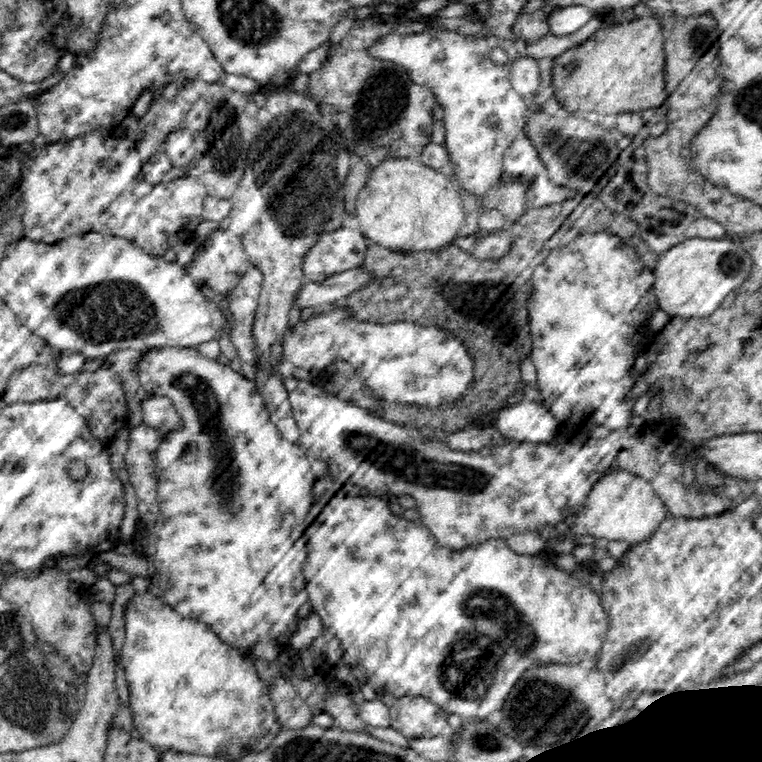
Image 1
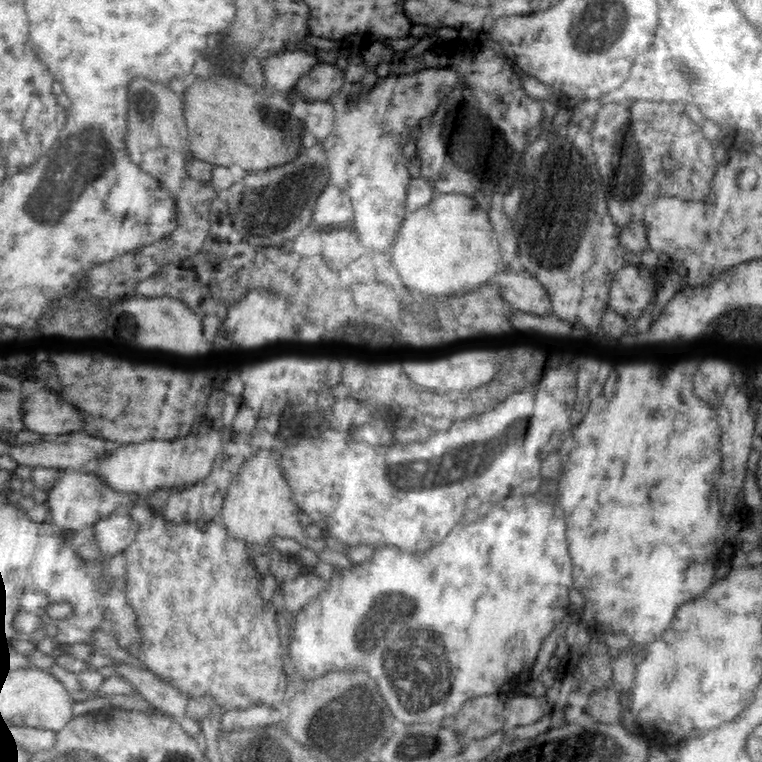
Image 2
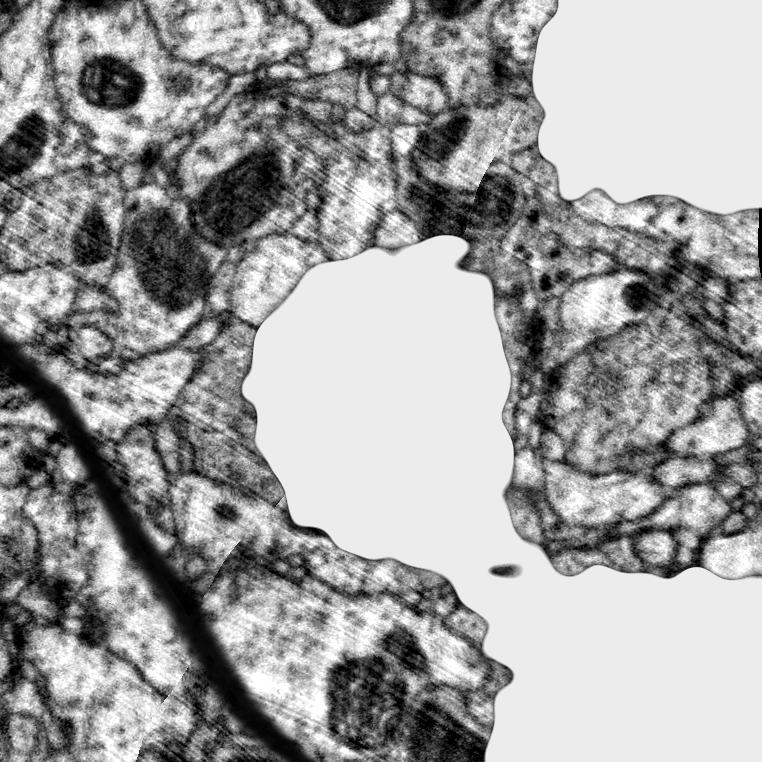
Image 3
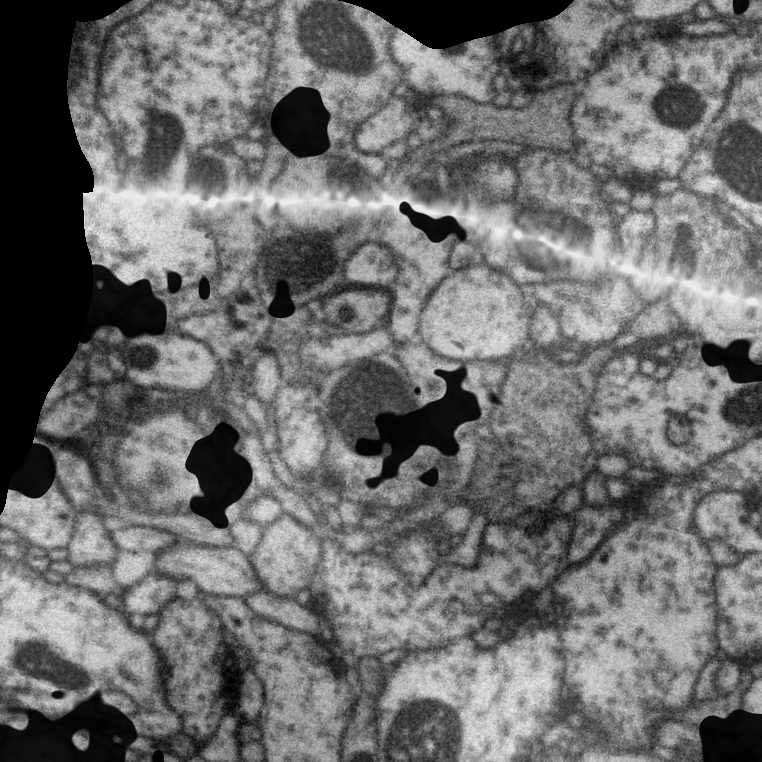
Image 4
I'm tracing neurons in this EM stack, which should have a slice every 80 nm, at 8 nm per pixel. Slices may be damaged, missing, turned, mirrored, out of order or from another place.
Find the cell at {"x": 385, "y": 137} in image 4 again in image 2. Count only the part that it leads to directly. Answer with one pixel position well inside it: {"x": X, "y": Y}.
{"x": 281, "y": 71}

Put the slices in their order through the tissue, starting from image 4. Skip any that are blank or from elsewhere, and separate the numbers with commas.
4, 3, 2, 1

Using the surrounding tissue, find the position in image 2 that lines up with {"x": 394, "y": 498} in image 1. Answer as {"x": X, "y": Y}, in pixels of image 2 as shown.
{"x": 481, "y": 492}

